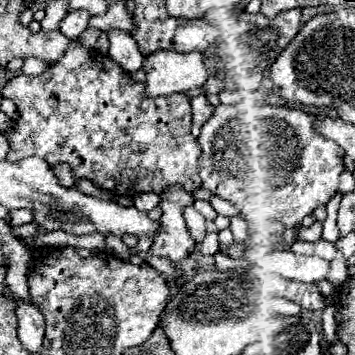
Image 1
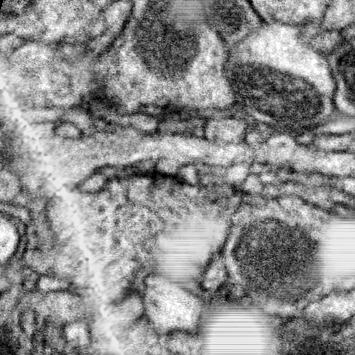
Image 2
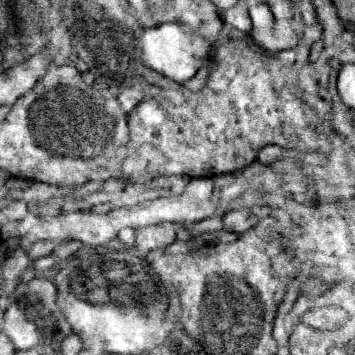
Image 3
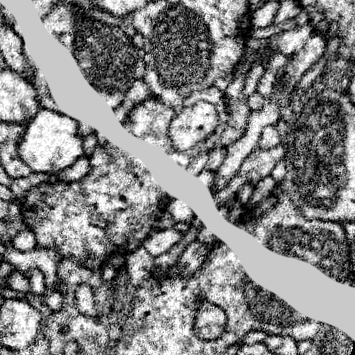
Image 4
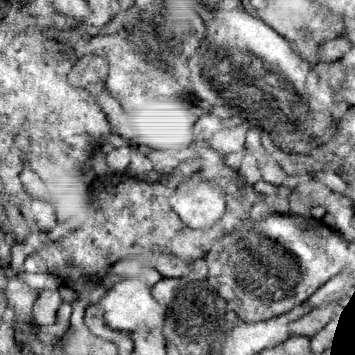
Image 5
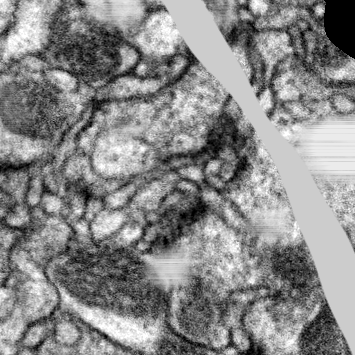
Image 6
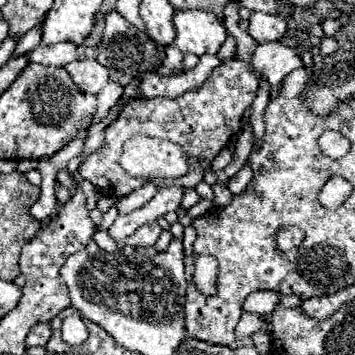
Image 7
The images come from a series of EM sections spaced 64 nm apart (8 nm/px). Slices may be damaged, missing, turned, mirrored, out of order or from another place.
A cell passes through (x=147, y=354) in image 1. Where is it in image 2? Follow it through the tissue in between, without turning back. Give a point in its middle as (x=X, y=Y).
(x=228, y=12)

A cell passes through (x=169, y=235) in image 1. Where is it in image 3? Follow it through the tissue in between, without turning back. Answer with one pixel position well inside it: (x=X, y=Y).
(x=160, y=236)

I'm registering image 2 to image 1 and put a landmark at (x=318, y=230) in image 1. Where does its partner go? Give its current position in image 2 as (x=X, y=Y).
(x=354, y=206)

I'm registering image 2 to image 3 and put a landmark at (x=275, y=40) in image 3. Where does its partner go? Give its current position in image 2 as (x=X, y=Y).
(x=68, y=302)

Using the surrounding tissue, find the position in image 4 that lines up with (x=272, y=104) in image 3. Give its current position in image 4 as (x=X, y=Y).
(x=69, y=247)

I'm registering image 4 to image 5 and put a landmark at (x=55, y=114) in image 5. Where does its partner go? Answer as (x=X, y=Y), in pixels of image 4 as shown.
(x=153, y=322)

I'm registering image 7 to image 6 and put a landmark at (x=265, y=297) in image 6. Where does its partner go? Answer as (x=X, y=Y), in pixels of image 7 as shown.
(x=288, y=298)

